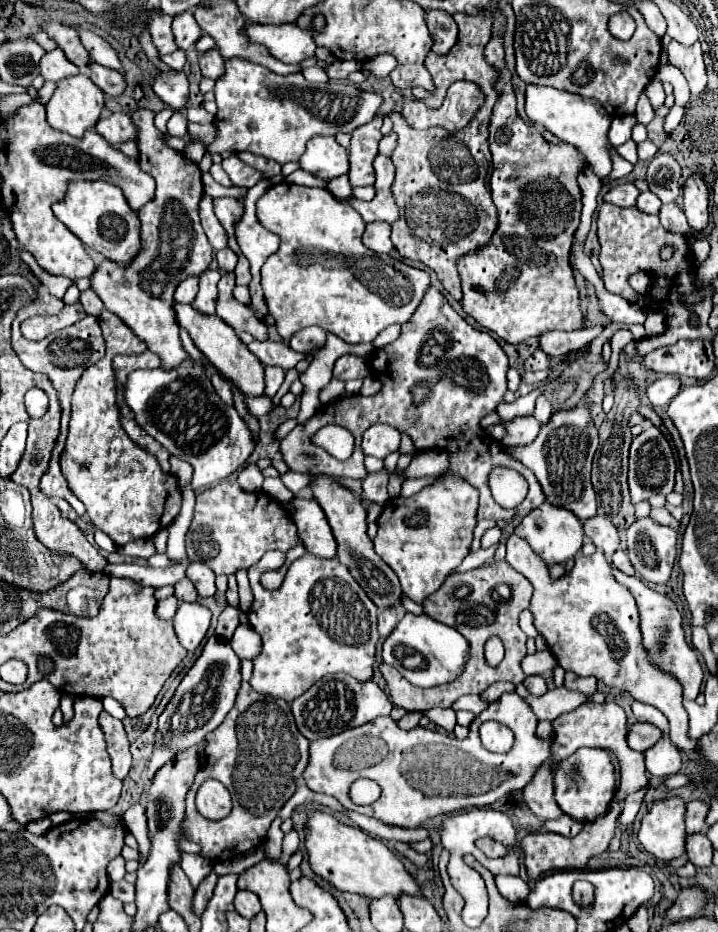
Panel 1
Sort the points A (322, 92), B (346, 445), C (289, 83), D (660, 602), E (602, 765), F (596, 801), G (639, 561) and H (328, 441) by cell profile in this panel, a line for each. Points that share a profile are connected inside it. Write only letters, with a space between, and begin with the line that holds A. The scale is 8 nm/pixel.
A C
B H
D
E F
G

